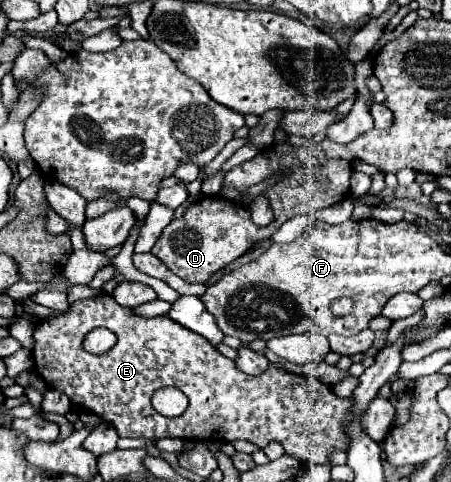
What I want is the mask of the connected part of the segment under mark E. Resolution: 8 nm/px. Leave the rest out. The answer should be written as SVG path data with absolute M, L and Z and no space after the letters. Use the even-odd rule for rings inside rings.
M111 295L103 299L83 299L75 301L71 309L59 319L41 321L35 329L35 349L33 359L39 375L47 381L49 387L63 391L73 403L83 405L103 421L111 423L119 437L145 437L145 439L161 439L161 437L179 437L191 441L235 441L245 439L253 445L265 449L269 441L277 441L285 447L285 453L297 457L305 465L327 465L333 451L347 451L347 431L345 423L351 419L359 419L363 431L375 441L381 443L385 435L393 427L395 409L385 397L375 397L361 417L353 413L353 397L337 397L333 389L319 381L317 377L287 373L275 369L273 365L261 377L249 377L233 365L231 359L223 357L205 337L197 333L189 333L169 317L135 317L131 309L117 305ZM97 327L107 327L117 335L117 343L101 355L91 355L83 349L83 339L89 331ZM159 387L177 387L187 399L189 407L179 417L163 417L151 405L151 395Z

